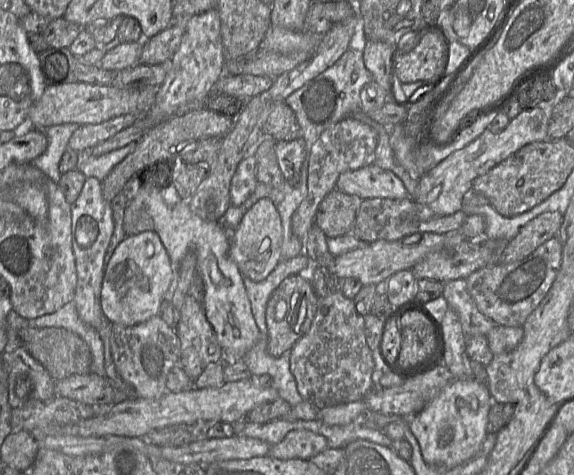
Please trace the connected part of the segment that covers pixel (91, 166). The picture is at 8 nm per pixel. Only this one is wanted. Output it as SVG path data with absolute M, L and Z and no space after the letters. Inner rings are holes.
M131 142L123 148L101 156L93 156L89 152L78 152L77 170L86 177L95 177L102 181L111 170L136 148L137 142Z

